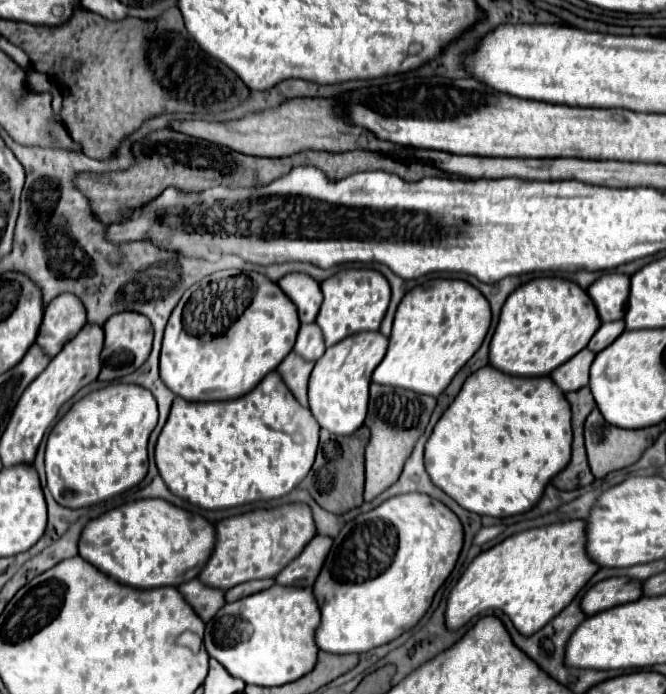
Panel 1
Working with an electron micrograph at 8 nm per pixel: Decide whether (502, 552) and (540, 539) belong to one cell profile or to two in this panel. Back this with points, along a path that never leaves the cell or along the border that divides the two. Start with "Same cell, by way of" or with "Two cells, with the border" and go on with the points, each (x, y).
Same cell, by way of (511, 561)

